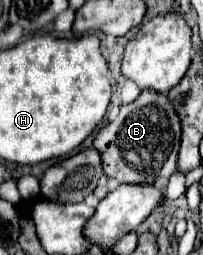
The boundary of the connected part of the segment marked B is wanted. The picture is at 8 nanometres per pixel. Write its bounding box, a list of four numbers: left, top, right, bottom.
[93,90,181,188]

